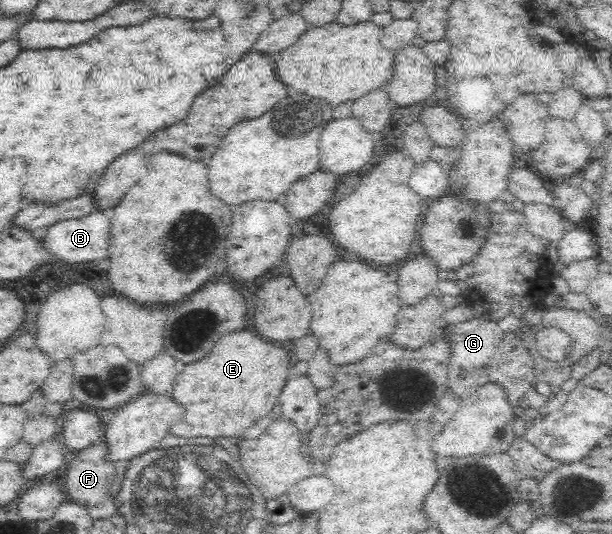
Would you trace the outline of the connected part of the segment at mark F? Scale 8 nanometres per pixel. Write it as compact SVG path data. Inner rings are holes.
M103 442L92 444L75 453L76 458L68 462L68 476L64 482L69 500L81 502L87 506L96 505L108 496L108 490L110 490L115 476L114 464L105 458L108 454L108 444Z

